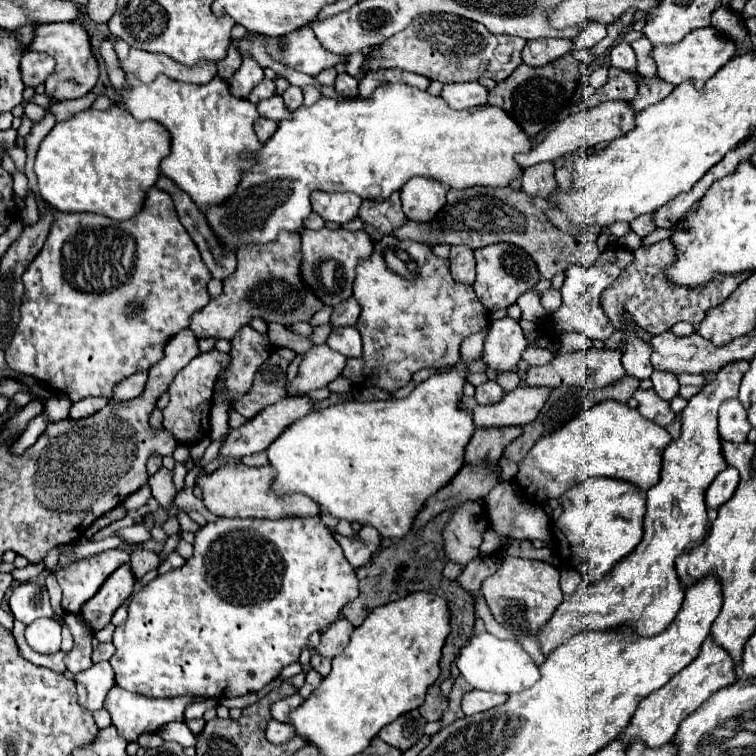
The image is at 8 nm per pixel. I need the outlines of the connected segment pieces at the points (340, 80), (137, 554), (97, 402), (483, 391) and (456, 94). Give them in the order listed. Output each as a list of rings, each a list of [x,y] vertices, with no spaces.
[[[340,70],[340,74],[336,76],[334,88],[336,88],[336,92],[338,92],[340,96],[344,96],[344,98],[356,98],[356,96],[358,96],[358,82],[356,82],[350,74],[346,74],[346,72],[342,72],[342,70]]]
[[[134,550],[130,568],[132,568],[132,574],[136,576],[136,580],[140,580],[146,572],[158,568],[158,554],[148,552],[148,550]]]
[[[84,398],[84,400],[72,404],[70,418],[74,418],[74,420],[88,418],[88,416],[96,414],[98,410],[102,410],[106,404],[108,404],[108,400],[102,400],[102,398]]]
[[[488,380],[486,384],[482,384],[482,386],[476,388],[476,400],[478,400],[478,404],[494,404],[502,396],[504,396],[504,390],[494,380]]]
[[[458,82],[458,84],[446,84],[440,92],[440,96],[446,100],[446,104],[454,110],[464,108],[478,108],[488,104],[486,96],[488,90],[478,82]]]

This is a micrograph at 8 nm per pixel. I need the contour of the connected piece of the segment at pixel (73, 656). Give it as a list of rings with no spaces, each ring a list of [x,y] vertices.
[[[78,614],[65,615],[63,621],[74,636],[74,648],[64,656],[64,664],[72,674],[78,674],[92,666],[92,632],[86,623],[82,623],[84,621]]]

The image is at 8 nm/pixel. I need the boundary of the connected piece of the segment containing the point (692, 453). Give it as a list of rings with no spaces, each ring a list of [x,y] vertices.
[[[746,360],[726,364],[714,380],[710,380],[696,396],[688,400],[688,406],[680,414],[682,434],[678,440],[666,446],[660,482],[646,492],[644,536],[640,544],[626,558],[622,558],[612,574],[608,574],[602,582],[578,588],[572,596],[564,598],[550,622],[538,634],[544,654],[552,652],[584,630],[630,626],[642,636],[652,636],[662,632],[674,620],[684,600],[684,586],[676,574],[674,560],[692,546],[702,544],[706,538],[710,526],[706,516],[706,490],[712,480],[724,468],[728,468],[722,456],[722,442],[718,434],[718,408],[722,402],[738,396],[738,386],[746,370]]]

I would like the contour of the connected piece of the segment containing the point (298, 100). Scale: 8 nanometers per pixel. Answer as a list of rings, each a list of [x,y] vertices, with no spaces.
[[[288,86],[288,90],[282,94],[282,98],[284,98],[284,102],[286,102],[286,106],[288,106],[290,110],[296,110],[296,108],[302,106],[304,94],[302,94],[302,88],[298,88],[298,86]]]

